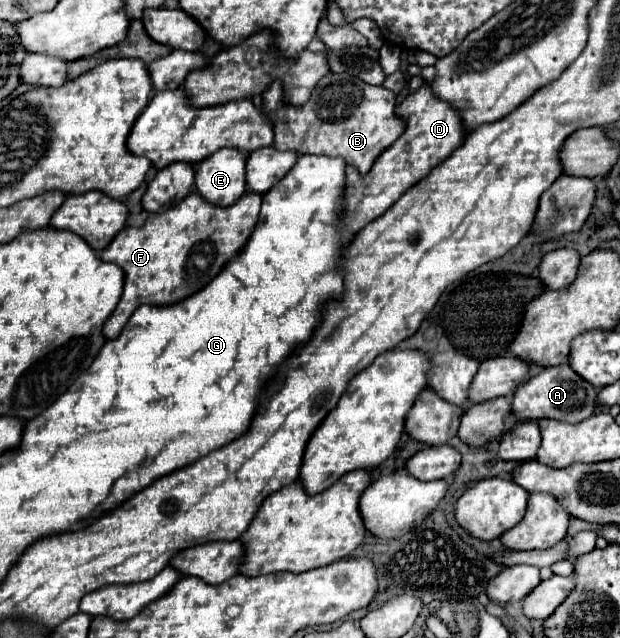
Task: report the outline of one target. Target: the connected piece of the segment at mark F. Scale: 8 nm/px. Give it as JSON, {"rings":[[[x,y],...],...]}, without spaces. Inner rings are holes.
{"rings":[[[191,192],[179,204],[159,214],[151,214],[139,228],[123,228],[107,250],[101,252],[103,262],[117,264],[125,274],[123,296],[103,326],[107,340],[117,338],[131,314],[141,306],[171,306],[177,304],[201,288],[205,288],[227,262],[231,262],[247,244],[261,208],[259,194],[243,194],[233,206],[219,208],[207,204],[197,192]],[[213,226],[223,226],[215,228]]]}

